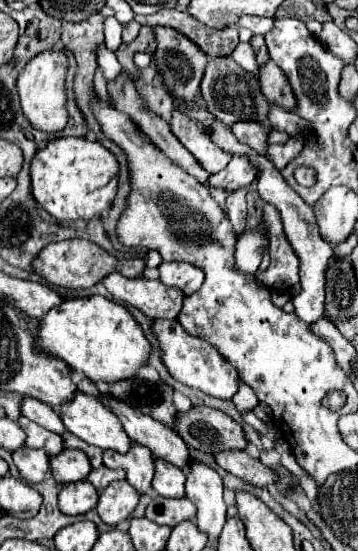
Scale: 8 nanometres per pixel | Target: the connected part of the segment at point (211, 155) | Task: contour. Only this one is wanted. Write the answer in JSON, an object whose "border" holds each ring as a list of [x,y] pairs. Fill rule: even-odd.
{"border":[[[179,109],[173,111],[171,131],[189,149],[189,153],[197,159],[197,163],[205,171],[217,173],[225,169],[225,165],[229,163],[231,159],[229,153],[221,153],[221,149],[217,149],[213,141],[209,141],[209,135],[201,129],[201,125],[197,125],[195,121],[189,121],[189,117],[185,117]]]}

